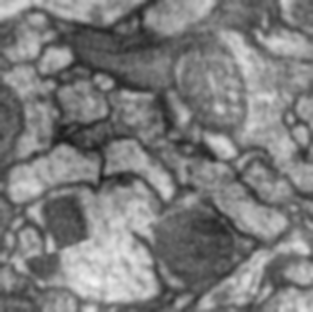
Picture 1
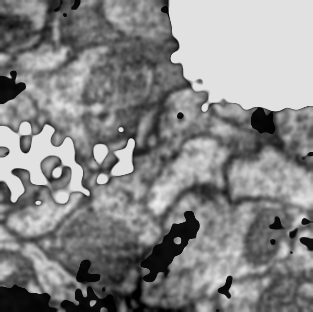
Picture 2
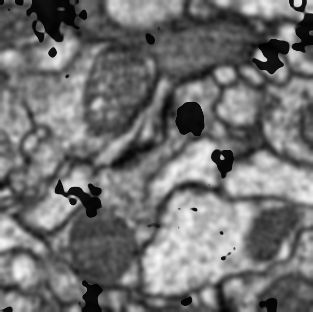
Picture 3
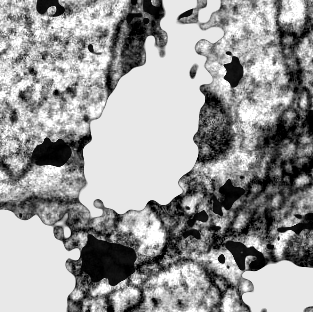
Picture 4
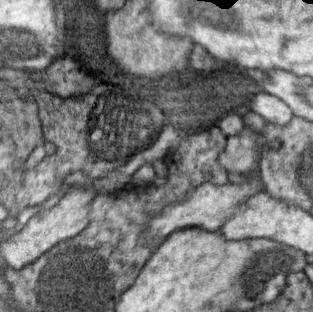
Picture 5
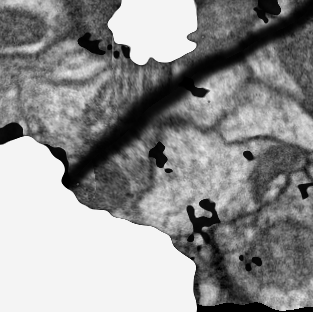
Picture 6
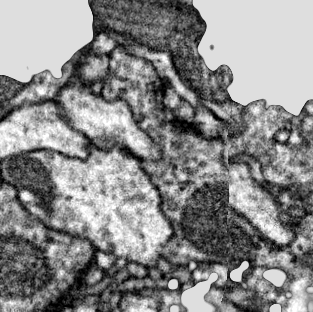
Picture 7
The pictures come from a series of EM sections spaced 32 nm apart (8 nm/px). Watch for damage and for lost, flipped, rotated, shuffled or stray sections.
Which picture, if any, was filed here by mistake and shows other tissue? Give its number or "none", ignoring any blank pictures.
4

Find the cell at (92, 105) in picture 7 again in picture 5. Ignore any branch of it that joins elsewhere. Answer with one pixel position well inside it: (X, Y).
(207, 207)

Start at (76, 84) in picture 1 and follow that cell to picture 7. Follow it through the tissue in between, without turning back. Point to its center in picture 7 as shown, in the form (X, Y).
(94, 68)

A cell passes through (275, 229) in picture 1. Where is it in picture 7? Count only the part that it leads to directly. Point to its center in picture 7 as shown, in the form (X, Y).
(239, 192)

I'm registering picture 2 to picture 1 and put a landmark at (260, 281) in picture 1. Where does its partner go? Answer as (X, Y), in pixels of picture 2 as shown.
(37, 277)

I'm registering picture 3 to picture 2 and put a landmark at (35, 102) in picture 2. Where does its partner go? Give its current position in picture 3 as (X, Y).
(32, 115)

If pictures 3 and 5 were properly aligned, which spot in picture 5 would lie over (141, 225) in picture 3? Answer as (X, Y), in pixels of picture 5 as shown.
(125, 266)

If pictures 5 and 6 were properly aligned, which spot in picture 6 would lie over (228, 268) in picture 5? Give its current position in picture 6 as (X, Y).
(236, 173)

